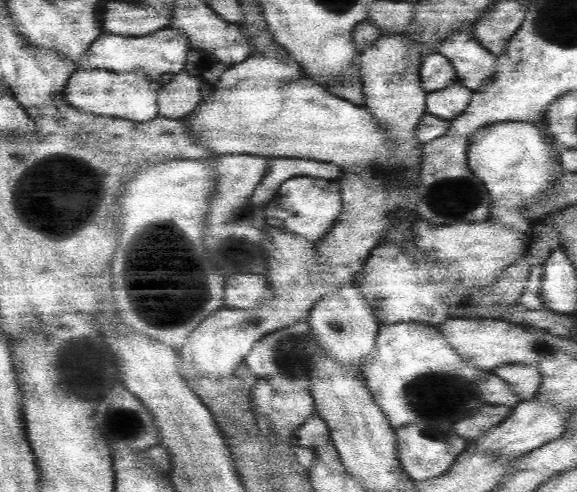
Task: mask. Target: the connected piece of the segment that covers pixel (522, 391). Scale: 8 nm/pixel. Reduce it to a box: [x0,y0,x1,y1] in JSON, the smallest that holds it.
[492,364,541,401]

